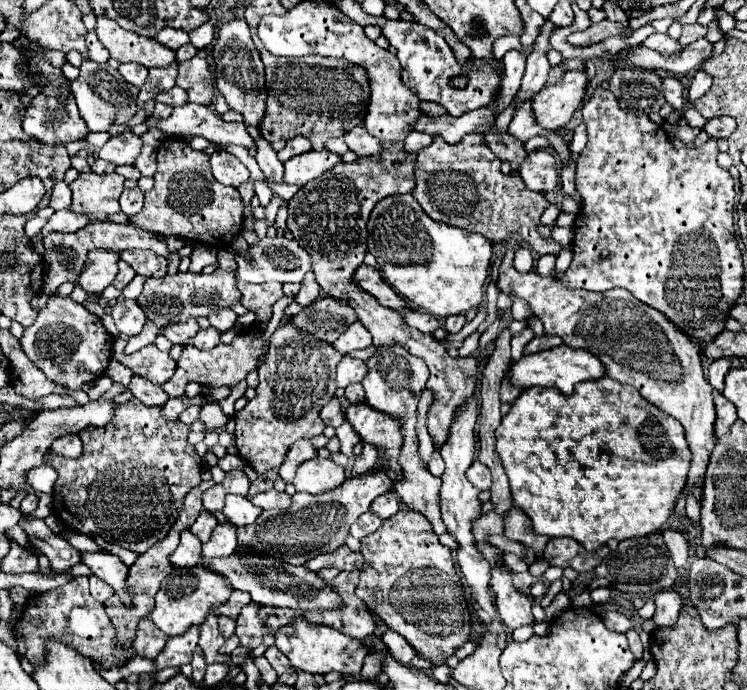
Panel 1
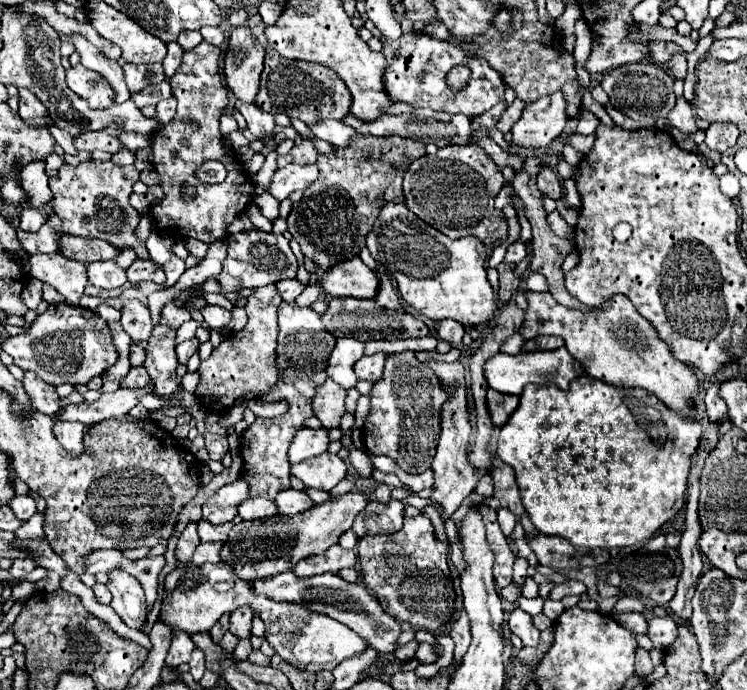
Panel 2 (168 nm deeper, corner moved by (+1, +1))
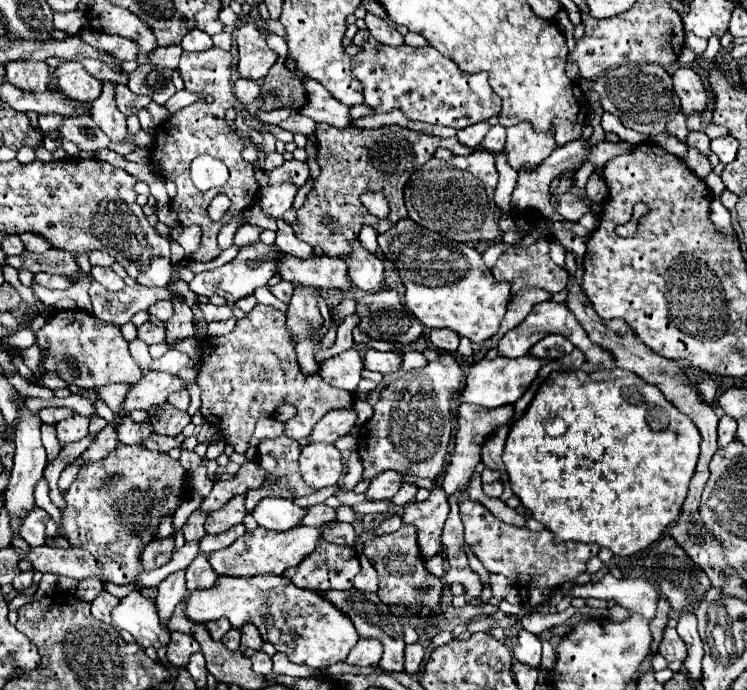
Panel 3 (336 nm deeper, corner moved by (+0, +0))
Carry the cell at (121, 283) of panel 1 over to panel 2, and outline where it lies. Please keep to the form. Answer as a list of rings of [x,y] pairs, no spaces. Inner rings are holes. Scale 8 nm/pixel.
[[[108,260],[88,264],[88,280],[98,288],[120,288],[128,278],[126,270],[122,270],[114,260]]]

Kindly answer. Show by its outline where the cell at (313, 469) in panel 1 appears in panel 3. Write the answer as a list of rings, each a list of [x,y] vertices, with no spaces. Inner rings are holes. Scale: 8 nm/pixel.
[[[311,443],[301,449],[299,469],[303,481],[315,489],[337,485],[343,473],[341,453],[335,449],[335,445]]]

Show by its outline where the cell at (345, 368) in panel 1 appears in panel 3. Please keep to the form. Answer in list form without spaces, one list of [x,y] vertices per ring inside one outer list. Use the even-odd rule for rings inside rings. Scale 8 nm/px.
[[[369,349],[365,353],[365,369],[369,371],[379,371],[383,375],[389,375],[389,373],[399,371],[399,367],[401,367],[401,357],[393,351]]]

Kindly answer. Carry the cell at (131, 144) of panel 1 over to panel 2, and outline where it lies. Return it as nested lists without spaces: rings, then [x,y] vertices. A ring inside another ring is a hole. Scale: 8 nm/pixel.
[[[82,132],[74,138],[74,146],[78,150],[86,150],[86,152],[94,152],[94,150],[106,150],[110,154],[120,150],[120,142],[118,138],[110,136],[108,132]]]

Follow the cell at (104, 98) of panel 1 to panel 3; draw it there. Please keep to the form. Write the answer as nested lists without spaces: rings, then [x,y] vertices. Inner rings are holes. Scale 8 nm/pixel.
[[[77,61],[59,65],[53,75],[57,79],[57,89],[75,101],[81,101],[81,103],[89,101],[91,103],[101,93],[99,81],[93,75],[89,75],[83,69],[83,65]]]

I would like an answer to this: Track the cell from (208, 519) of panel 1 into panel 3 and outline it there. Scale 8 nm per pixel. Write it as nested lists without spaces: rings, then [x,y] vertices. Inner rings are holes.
[[[243,523],[233,525],[231,529],[223,531],[223,533],[217,533],[217,535],[209,535],[209,533],[207,533],[205,537],[201,539],[201,543],[199,543],[199,551],[207,555],[219,551],[231,545],[231,543],[233,543],[237,537],[241,537],[243,533],[245,533]]]

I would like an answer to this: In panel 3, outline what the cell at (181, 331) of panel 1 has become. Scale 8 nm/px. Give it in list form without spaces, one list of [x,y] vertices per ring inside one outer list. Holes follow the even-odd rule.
[[[157,301],[155,305],[149,307],[149,313],[155,315],[159,321],[167,321],[175,311],[173,311],[173,303],[171,301]]]

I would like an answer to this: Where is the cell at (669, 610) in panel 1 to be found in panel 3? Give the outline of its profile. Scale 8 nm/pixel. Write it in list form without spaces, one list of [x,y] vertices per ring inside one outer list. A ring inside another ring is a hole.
[[[667,627],[667,629],[663,631],[663,641],[661,641],[661,645],[659,645],[659,653],[661,653],[667,661],[675,661],[675,659],[683,661],[683,659],[685,659],[687,647],[685,647],[683,639],[677,635],[675,629],[669,629],[669,627]]]

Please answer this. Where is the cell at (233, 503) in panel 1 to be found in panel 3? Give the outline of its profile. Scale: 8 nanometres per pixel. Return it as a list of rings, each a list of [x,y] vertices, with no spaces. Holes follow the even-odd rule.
[[[265,497],[253,509],[253,517],[259,525],[275,531],[285,531],[289,527],[301,525],[303,507],[281,497]]]

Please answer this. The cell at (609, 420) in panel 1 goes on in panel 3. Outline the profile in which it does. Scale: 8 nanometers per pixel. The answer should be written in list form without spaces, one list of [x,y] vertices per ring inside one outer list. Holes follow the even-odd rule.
[[[553,371],[537,389],[525,413],[509,427],[503,463],[511,489],[555,535],[555,543],[597,543],[615,555],[633,555],[653,545],[681,511],[689,481],[695,473],[701,435],[665,395],[643,383],[635,373],[615,371]]]

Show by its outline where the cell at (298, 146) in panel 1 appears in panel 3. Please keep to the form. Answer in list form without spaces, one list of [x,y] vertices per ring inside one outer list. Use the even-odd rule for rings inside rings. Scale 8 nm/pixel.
[[[291,159],[291,161],[285,161],[281,167],[273,169],[269,173],[269,183],[279,183],[279,181],[293,181],[295,185],[303,185],[309,177],[309,167],[305,161],[297,161],[297,159]]]

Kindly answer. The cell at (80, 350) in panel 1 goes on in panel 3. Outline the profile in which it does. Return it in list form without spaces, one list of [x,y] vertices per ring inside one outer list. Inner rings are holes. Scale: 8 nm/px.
[[[81,309],[55,311],[37,331],[37,343],[43,357],[43,369],[57,373],[65,383],[77,387],[103,387],[107,383],[137,383],[141,371],[135,365],[127,341],[113,323],[97,319]]]

